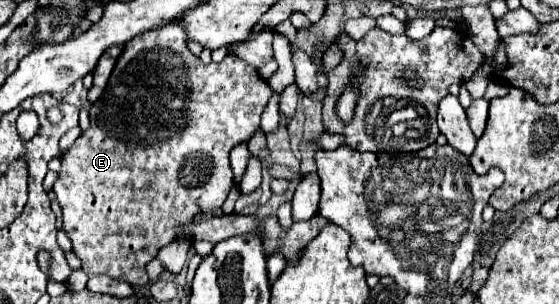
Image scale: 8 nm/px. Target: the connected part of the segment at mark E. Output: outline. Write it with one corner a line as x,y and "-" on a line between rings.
167,24
167,26
157,28
157,30
147,30
145,34
137,34
137,38
131,38
125,44
123,54
119,56
119,60
117,60
117,64
113,68
113,74
111,74
111,78
107,82
105,92
89,108
91,126
85,132
81,132
81,136
73,142
73,146
69,150
65,150
61,154
61,170
59,170
59,178
57,178
55,186
53,186
57,202
59,202
61,210
63,210
63,228
65,228
67,236
73,242
73,252
83,260
83,270
89,276
93,276
93,274
109,274
113,278
127,280
131,286
147,286
149,276
147,276
145,266
157,256
157,252
163,246
167,246
169,242
173,242
181,234
181,230
191,224
191,220
197,214
213,212
213,210
223,206
229,190
233,188
233,172
231,172
231,164
229,164
229,152
237,144
249,142
249,138
259,128
261,114
263,114
263,110
265,110
271,96
273,96
273,90
269,88
267,80
263,80
259,76
259,70
255,66
245,64
241,58
237,58
233,54
227,54
225,60
219,62
219,64
217,62
203,64
187,48
185,32
177,24

